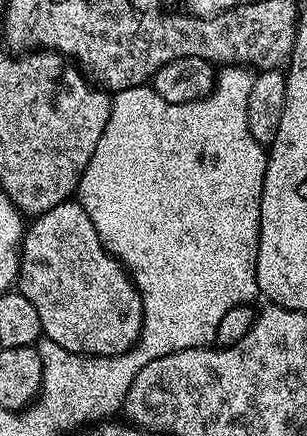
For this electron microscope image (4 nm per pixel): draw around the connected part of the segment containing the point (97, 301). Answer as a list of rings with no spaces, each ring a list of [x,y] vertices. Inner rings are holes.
[[[70,199],[61,205],[54,206],[53,209],[47,210],[45,214],[36,216],[32,223],[32,226],[30,224],[26,228],[23,244],[20,247],[19,282],[17,287],[36,306],[37,313],[40,314],[43,334],[46,338],[56,341],[59,339],[59,335],[91,335],[91,331],[103,331],[103,319],[143,319],[143,302],[135,283],[132,282],[131,276],[128,275],[123,264],[105,249],[93,226],[93,221],[90,220],[88,213],[78,203],[78,200]]]

